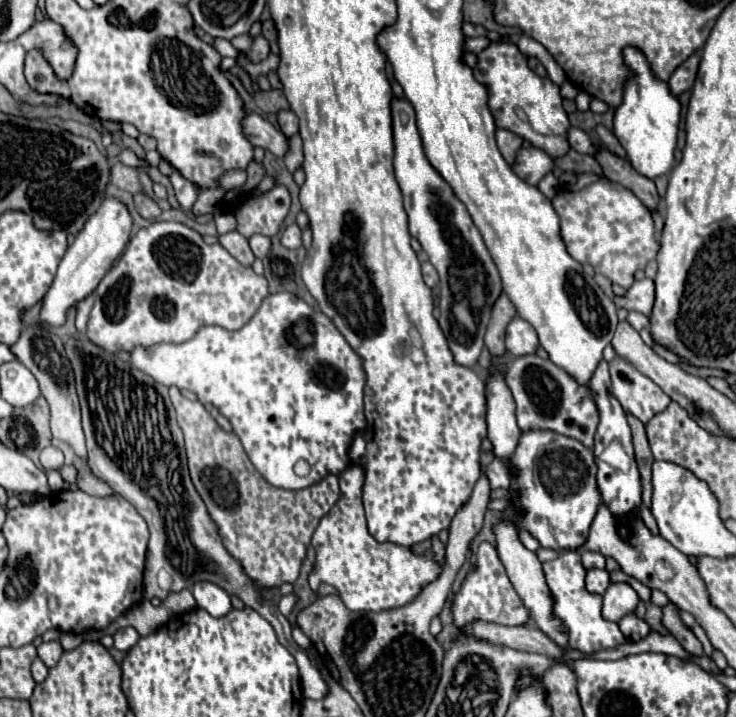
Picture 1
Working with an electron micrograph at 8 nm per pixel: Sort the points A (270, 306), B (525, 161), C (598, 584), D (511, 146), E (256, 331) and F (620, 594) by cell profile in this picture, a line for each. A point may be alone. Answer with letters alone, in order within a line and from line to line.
A E
B
C
D
F

